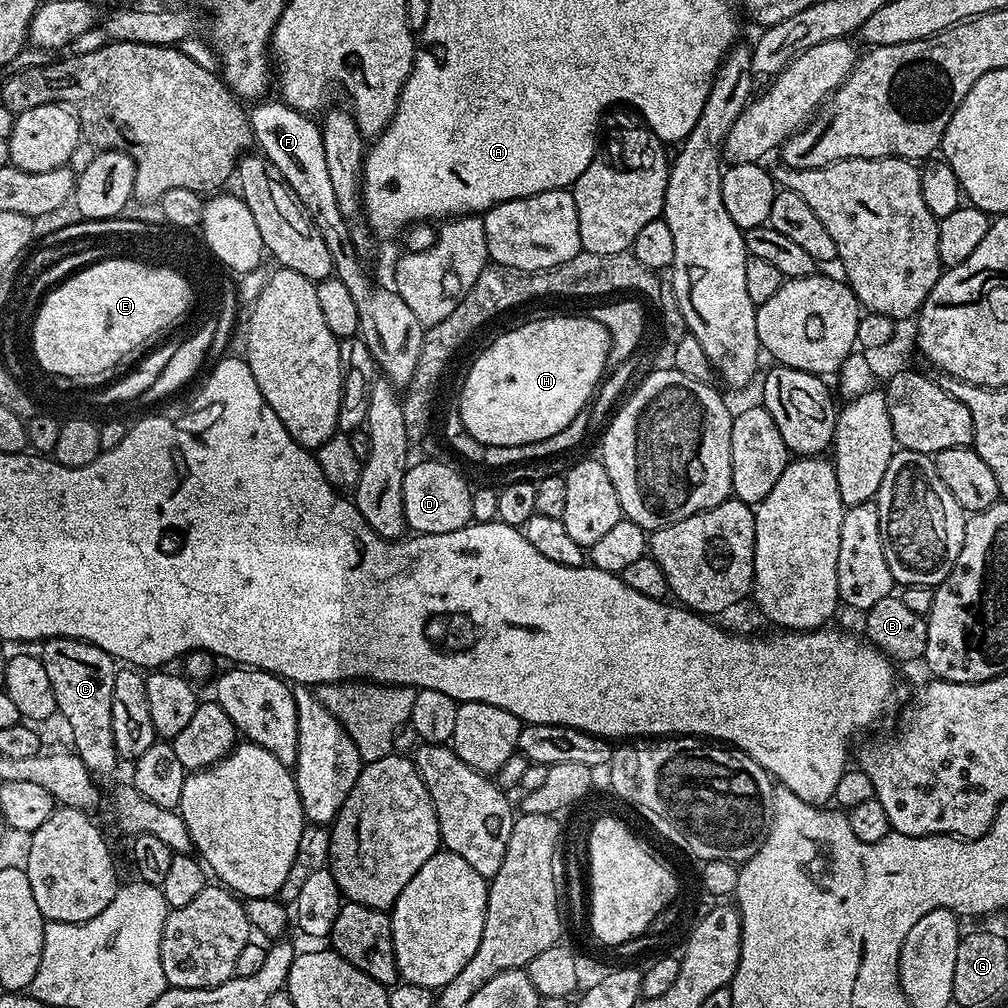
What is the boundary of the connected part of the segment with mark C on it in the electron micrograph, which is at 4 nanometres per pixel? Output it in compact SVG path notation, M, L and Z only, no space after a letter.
M61 636L43 641L41 648L44 649L39 649L38 655L46 666L46 678L50 678L50 686L54 690L57 713L61 717L64 715L64 720L68 723L75 755L80 757L93 777L110 775L118 763L112 721L117 661L98 646Z

